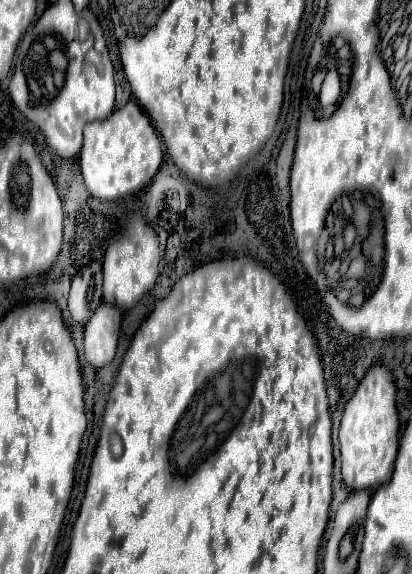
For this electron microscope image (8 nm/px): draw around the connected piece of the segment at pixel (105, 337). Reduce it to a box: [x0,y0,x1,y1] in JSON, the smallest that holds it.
[85,302,121,368]

